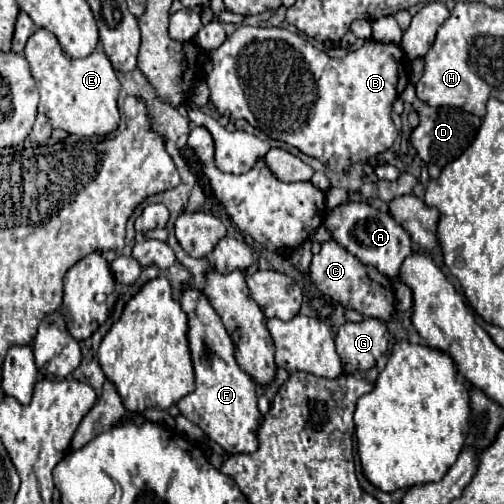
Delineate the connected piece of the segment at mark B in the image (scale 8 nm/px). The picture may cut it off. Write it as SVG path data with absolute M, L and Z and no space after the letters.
M242 25L212 53L212 63L214 69L208 73L206 83L210 87L210 101L220 115L228 115L232 121L246 119L268 137L286 141L322 163L338 159L346 161L348 169L356 161L366 161L388 151L398 137L390 113L394 99L404 91L408 81L400 81L406 55L394 43L366 41L344 59L332 59L288 29Z

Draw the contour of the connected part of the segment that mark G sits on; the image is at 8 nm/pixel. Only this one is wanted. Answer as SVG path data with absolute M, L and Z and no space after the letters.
M364 319L362 323L344 323L336 333L336 351L344 371L366 371L388 349L388 329L380 319Z

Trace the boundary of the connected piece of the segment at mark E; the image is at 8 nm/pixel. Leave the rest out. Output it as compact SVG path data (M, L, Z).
M38 29L28 39L24 57L30 63L32 77L40 91L40 107L54 129L64 129L78 137L102 137L118 127L120 115L116 101L120 81L102 47L96 47L96 51L84 59L70 59L62 53L58 39L50 31Z

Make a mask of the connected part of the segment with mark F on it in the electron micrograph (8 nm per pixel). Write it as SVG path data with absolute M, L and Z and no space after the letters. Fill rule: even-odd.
M186 287L180 293L180 307L188 315L188 323L204 323L200 333L194 333L194 329L188 331L188 347L196 375L196 389L178 401L180 413L202 427L204 433L212 441L222 445L228 453L256 451L260 427L256 383L238 367L234 359L234 343L206 295L196 287Z

